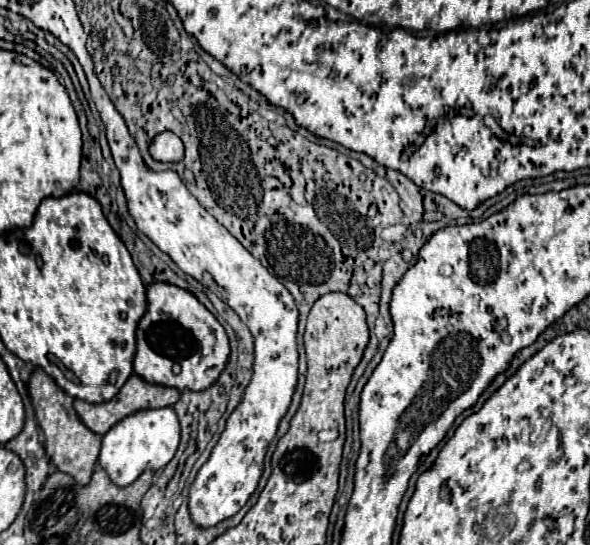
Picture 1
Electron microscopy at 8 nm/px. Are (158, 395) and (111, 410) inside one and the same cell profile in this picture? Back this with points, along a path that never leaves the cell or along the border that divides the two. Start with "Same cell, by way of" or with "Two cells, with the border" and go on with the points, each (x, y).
Same cell, by way of (137, 401)

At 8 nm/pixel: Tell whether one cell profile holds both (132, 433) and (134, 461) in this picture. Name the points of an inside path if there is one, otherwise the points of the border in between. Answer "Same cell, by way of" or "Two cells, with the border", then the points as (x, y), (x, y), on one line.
Same cell, by way of (136, 446)

